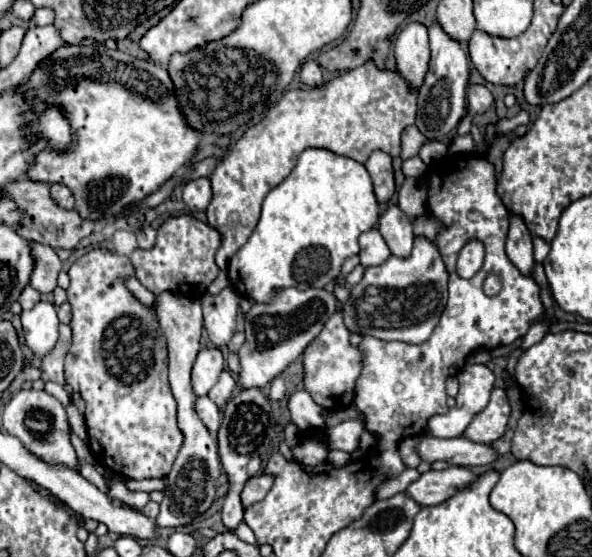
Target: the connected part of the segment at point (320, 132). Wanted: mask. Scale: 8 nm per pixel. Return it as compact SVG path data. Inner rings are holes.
M372 61L332 79L322 89L292 89L282 95L282 99L266 113L266 117L250 127L236 145L228 151L222 163L214 169L210 183L212 183L212 201L206 209L208 225L214 227L222 235L222 245L216 251L216 265L220 269L228 267L228 259L248 241L252 235L258 219L260 219L260 205L270 189L280 185L294 169L298 155L304 149L328 149L336 155L350 157L358 163L364 163L368 155L376 149L386 151L392 157L400 155L400 133L404 127L412 125L416 119L416 91L400 77L398 71L378 69Z

